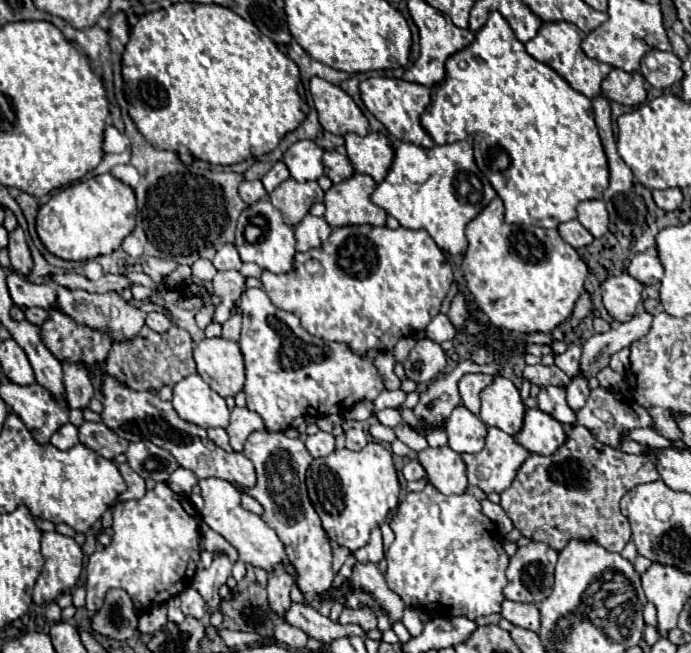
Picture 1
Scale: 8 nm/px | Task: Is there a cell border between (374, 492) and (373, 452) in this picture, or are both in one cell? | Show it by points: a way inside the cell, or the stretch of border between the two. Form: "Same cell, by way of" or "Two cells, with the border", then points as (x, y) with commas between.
Same cell, by way of (369, 472)

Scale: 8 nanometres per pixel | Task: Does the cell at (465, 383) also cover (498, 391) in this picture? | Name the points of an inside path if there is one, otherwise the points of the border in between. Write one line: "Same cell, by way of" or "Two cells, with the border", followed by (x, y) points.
Two cells, with the border (479, 415), (481, 390), (489, 386), (489, 384), (492, 384), (494, 377)

